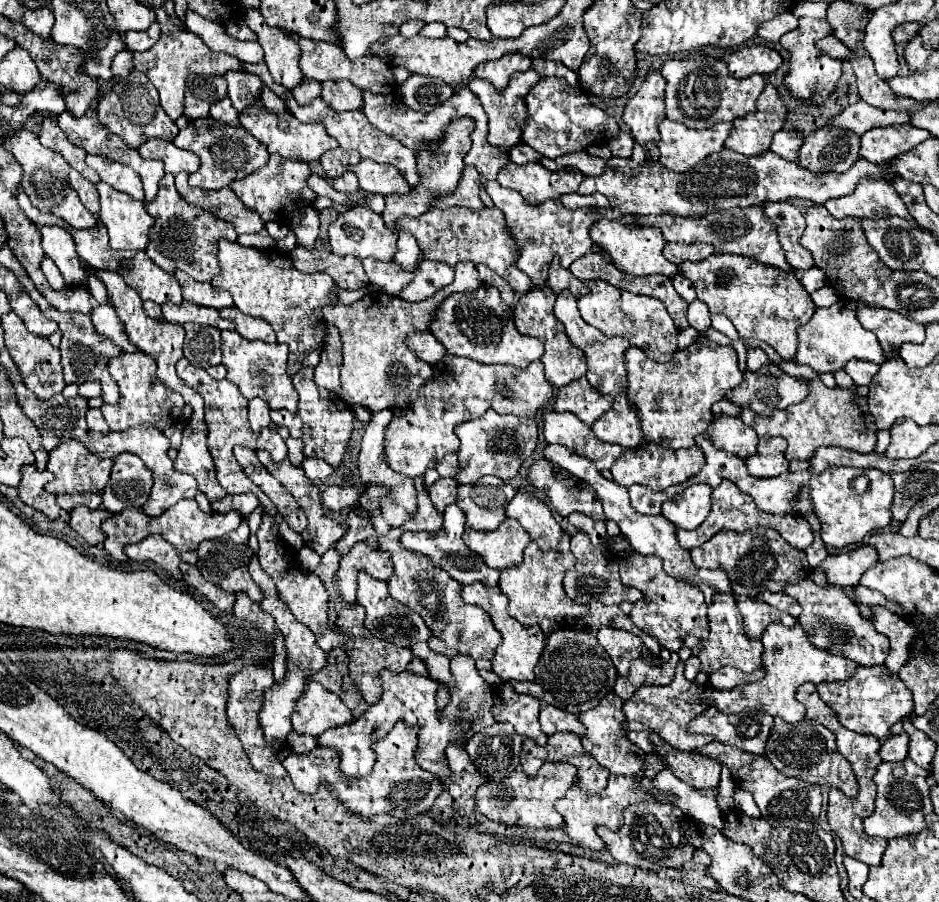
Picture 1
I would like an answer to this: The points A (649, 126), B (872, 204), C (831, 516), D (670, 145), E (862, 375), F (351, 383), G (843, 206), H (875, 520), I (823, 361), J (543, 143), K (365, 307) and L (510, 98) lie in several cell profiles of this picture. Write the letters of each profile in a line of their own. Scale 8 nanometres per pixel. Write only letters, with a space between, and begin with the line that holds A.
A
B G
C H
D
E
F K
I
J
L

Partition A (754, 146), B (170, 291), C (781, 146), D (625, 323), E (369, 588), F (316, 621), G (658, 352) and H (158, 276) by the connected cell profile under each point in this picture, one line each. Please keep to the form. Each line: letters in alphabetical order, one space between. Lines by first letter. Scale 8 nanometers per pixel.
A
B H
C
D G
E
F

